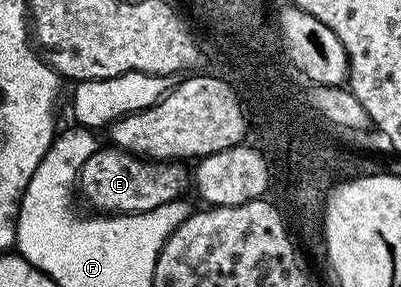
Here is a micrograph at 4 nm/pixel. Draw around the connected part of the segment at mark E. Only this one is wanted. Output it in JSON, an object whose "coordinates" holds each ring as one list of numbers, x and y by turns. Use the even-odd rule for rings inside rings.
{"coordinates":[[98,148,94,154,87,156,87,164,83,164,79,179,79,194,85,197,85,202,90,206,90,211,103,214,142,214,151,208,159,208,159,204,178,201,185,189,190,189,191,174,184,170,182,163,177,160,158,162,146,160,140,154,130,154,128,150,116,148]]}

